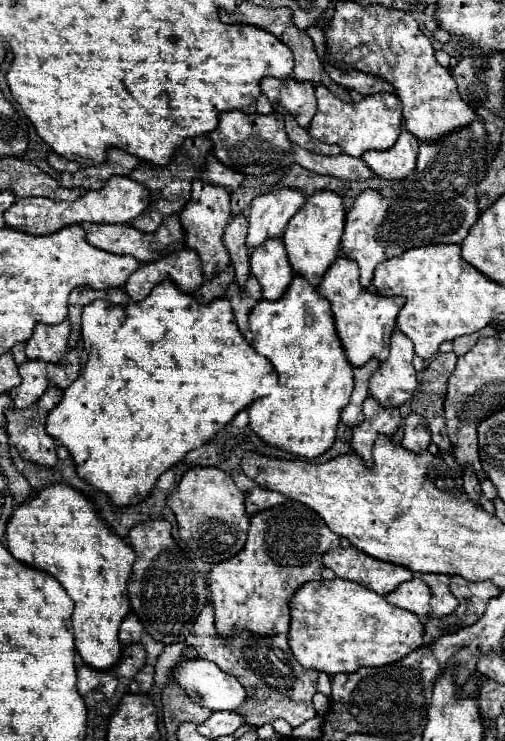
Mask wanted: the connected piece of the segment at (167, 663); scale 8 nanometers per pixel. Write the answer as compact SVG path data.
M172 643L172 645L166 645L162 655L158 657L156 661L156 685L162 689L164 683L168 681L168 673L172 671L172 667L180 661L180 655L182 655L182 649L186 645L184 643Z

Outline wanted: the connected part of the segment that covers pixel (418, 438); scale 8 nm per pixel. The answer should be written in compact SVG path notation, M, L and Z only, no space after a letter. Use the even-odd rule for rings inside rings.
M410 413L404 421L404 439L402 445L414 453L428 449L430 445L430 429L426 427L426 419L422 415Z

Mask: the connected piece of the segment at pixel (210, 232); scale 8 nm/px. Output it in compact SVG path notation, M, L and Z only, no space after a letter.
M198 179L192 183L192 197L186 203L186 207L178 213L178 217L180 217L180 225L186 231L186 245L192 247L194 251L198 251L198 255L202 259L204 275L212 277L220 269L224 269L230 261L230 255L222 241L224 225L230 219L230 193L224 191L224 187L212 187Z

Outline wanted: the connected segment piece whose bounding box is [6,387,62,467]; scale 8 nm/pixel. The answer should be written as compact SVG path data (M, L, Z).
M48 387L32 407L6 411L6 431L10 443L24 459L44 467L54 467L58 461L56 443L52 435L44 431L44 423L48 411L60 401L60 395L60 387Z

